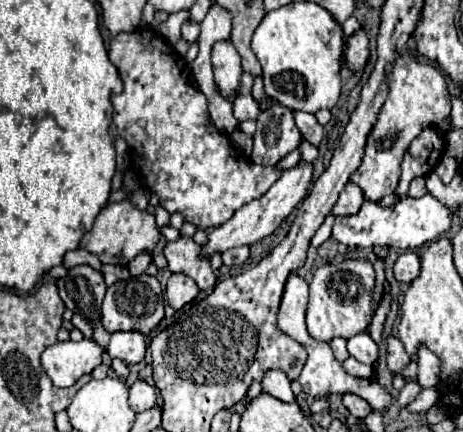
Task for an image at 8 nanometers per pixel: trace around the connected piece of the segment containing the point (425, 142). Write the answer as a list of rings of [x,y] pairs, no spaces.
[[[435,126],[425,128],[411,142],[411,148],[405,154],[403,164],[401,164],[403,170],[401,170],[399,186],[395,190],[397,200],[403,200],[407,196],[407,188],[413,178],[425,176],[435,170],[435,166],[441,158],[441,152],[445,152],[445,140],[443,140],[443,134],[439,132],[439,128],[435,128]]]

